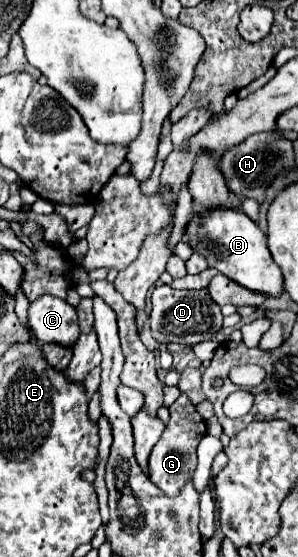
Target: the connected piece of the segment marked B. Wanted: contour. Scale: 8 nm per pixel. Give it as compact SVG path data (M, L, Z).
M218 206L206 212L192 210L192 218L186 224L186 236L190 248L200 254L210 268L226 274L240 286L256 292L264 292L268 296L278 296L282 292L282 272L280 266L272 262L266 246L266 234L250 220L242 208L226 208Z

